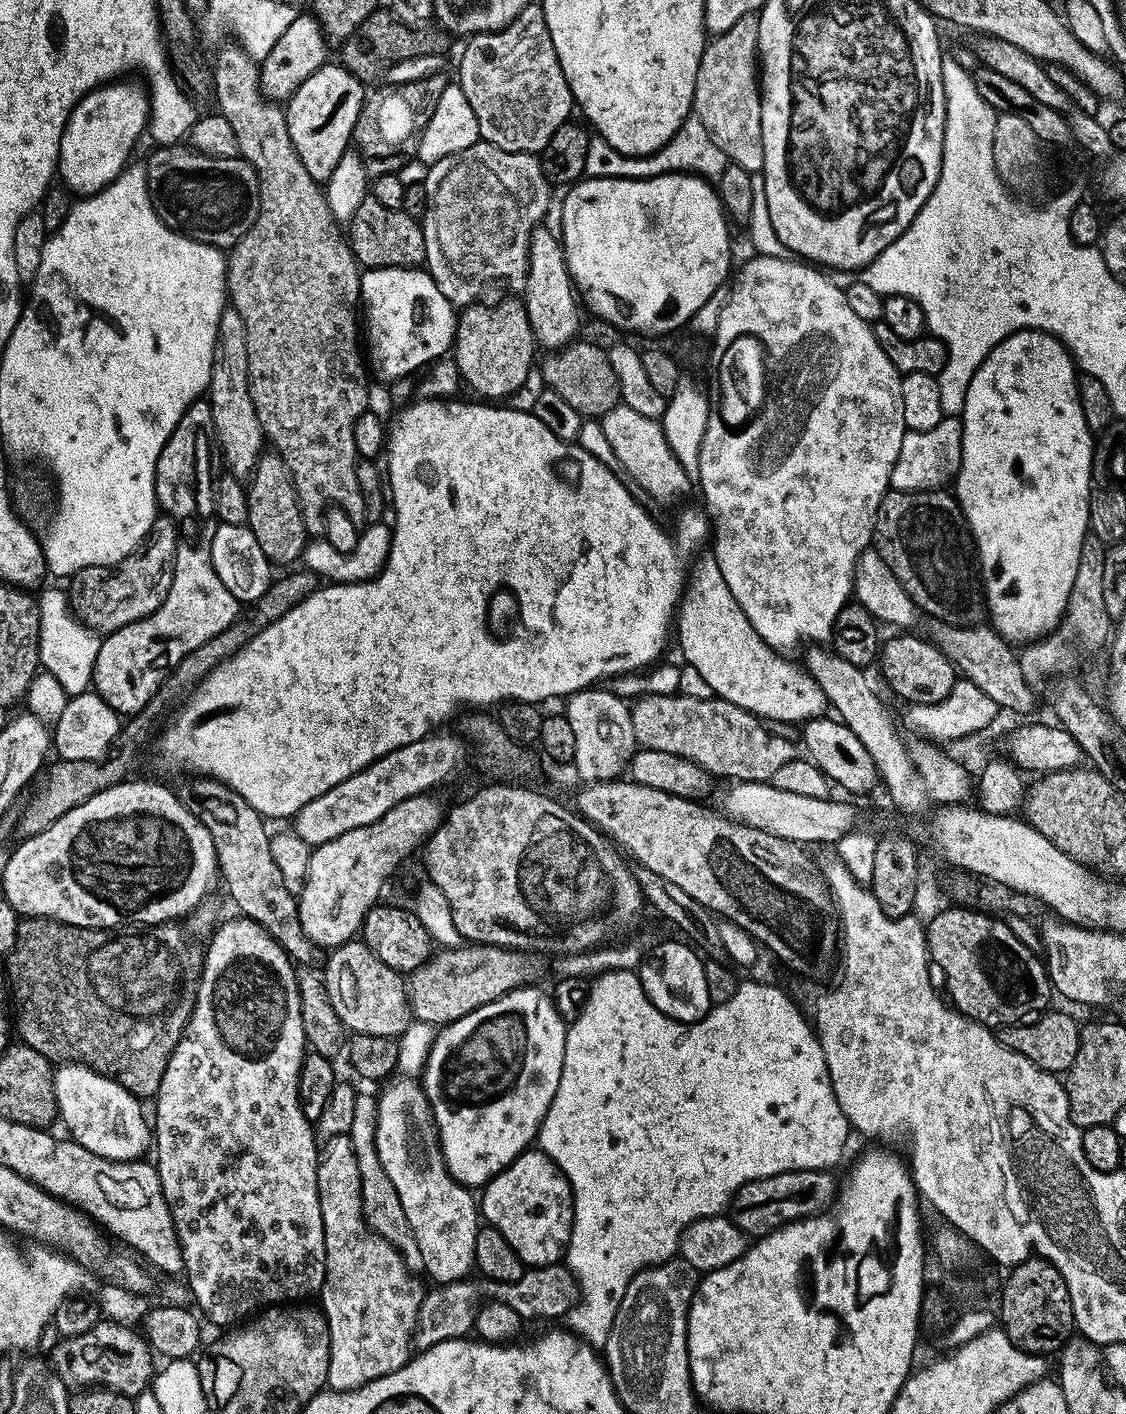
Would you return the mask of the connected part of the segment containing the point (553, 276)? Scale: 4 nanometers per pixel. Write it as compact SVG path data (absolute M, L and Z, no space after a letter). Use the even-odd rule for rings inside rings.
M538 226L532 232L528 247L528 279L522 291L525 292L523 302L528 310L530 326L536 331L537 345L548 348L546 350L563 350L579 337L576 335L580 332L582 304L568 272L568 263L564 260L561 237L553 232L544 226Z

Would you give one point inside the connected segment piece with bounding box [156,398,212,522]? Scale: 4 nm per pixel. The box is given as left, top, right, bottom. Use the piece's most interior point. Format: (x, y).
(176, 468)

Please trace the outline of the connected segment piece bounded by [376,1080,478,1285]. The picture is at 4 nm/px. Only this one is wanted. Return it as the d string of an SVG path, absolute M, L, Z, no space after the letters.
M396 1080L388 1089L378 1096L378 1122L376 1123L376 1145L378 1158L390 1182L394 1182L394 1190L398 1190L398 1199L402 1201L402 1210L406 1210L406 1222L416 1240L418 1260L424 1263L430 1281L437 1285L463 1280L473 1271L474 1238L478 1227L478 1200L469 1189L457 1184L444 1167L439 1155L432 1156L428 1164L412 1149L412 1132L408 1129L408 1099L412 1096L412 1084L408 1080Z

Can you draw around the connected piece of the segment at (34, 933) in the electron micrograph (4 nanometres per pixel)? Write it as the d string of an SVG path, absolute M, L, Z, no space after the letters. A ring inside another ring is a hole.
M25 916L18 922L18 938L24 940L22 946L18 952L7 953L6 960L8 984L12 987L10 1004L14 1009L15 1031L16 1028L20 1031L19 1039L52 1062L58 1062L58 1054L76 1054L76 1060L82 1056L88 1067L98 1066L98 1072L103 1076L118 1081L136 1096L155 1097L168 1057L165 1049L156 1048L158 1032L150 1032L150 1026L142 1028L136 1022L126 1020L122 1012L114 1010L100 996L90 970L90 950L104 938L100 928L76 930L76 924L64 924L48 916Z

